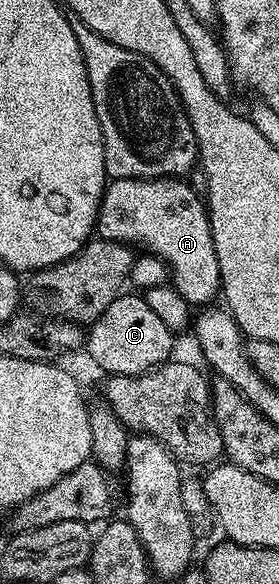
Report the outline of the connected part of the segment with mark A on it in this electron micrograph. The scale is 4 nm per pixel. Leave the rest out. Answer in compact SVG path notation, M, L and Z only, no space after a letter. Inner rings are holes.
M172 177L111 180L98 208L96 233L103 241L122 241L131 247L147 245L153 256L166 262L169 280L186 302L192 307L202 307L219 296L222 276L207 206L188 182Z

